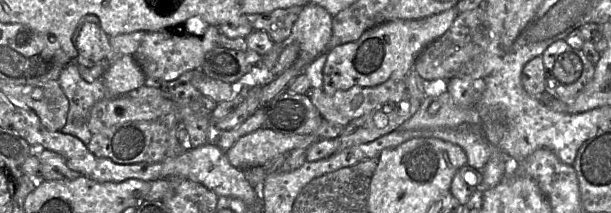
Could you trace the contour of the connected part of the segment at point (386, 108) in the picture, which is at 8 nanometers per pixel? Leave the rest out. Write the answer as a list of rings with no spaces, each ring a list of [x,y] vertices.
[[[406,77],[389,79],[375,87],[353,87],[347,91],[337,91],[333,95],[328,95],[322,88],[311,88],[307,95],[323,119],[346,127],[338,137],[339,151],[372,142],[398,129],[422,104],[422,101],[408,94]]]

